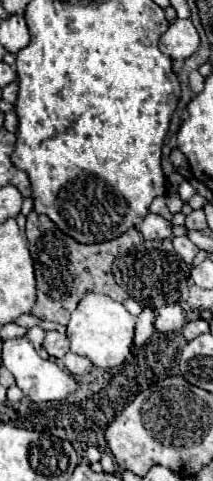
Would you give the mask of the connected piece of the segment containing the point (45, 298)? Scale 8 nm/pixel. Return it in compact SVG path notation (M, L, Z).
M31 211L27 217L27 239L29 239L29 251L35 263L35 279L37 279L37 301L31 315L45 321L67 325L69 315L75 311L77 303L91 291L109 295L113 301L125 301L129 297L129 293L115 283L111 265L119 253L127 253L143 241L135 229L129 229L125 235L109 243L81 245L69 239L67 235L63 235L61 231L57 231L57 227L53 227L53 223L45 219L45 215L37 215L35 211Z

